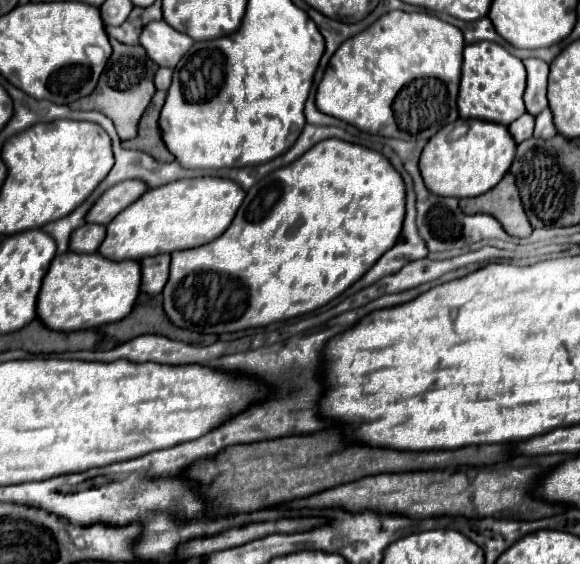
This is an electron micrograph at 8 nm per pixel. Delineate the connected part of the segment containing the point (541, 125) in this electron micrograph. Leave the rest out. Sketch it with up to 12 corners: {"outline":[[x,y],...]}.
{"outline":[[550,109],[536,117],[534,137],[556,135]]}

